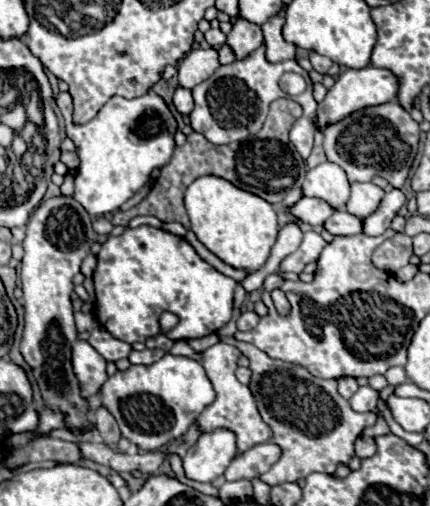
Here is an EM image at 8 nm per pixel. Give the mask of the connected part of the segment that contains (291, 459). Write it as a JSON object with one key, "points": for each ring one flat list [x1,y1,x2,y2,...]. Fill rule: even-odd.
{"points":[[220,337,224,342,240,348,244,356,250,360,252,380,250,390,258,404,262,420,272,430,272,440,282,448,280,460,260,478,270,484,298,482,304,480,312,472,334,472,340,462,348,464,354,456,354,442,362,434,364,426,376,422,376,414,358,414,350,408,348,400,344,400,336,390,336,380,320,380,312,376,306,368,298,364,288,364,280,360,272,360,268,354,258,350,254,344,236,342,230,338]]}

